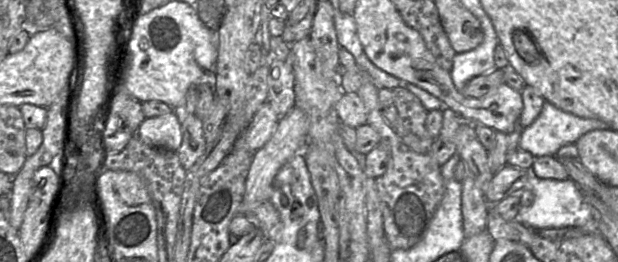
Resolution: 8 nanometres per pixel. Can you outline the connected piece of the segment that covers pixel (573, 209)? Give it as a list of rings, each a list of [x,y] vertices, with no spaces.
[[[532,171],[529,173],[527,186],[524,189],[529,189],[533,192],[534,202],[530,207],[520,205],[514,220],[533,230],[584,226],[592,218],[591,206],[585,200],[581,189],[571,179],[542,179],[537,177]]]

